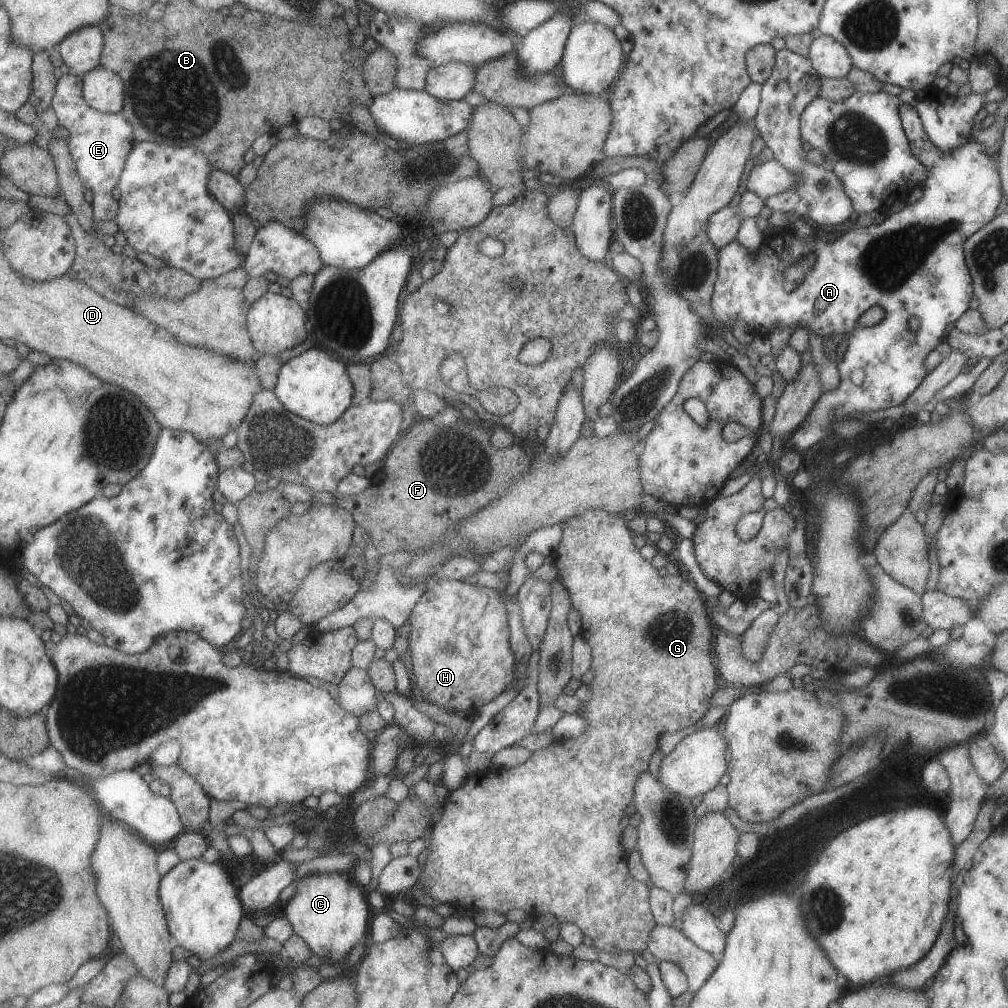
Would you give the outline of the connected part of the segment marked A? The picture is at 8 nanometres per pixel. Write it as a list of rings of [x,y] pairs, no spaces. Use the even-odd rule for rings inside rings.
[[[901,105],[898,108],[900,123],[907,137],[910,151],[913,156],[918,158],[918,161],[925,167],[926,175],[922,180],[922,195],[913,203],[906,203],[901,210],[896,213],[885,214],[883,221],[877,225],[869,225],[863,228],[851,228],[847,232],[841,233],[840,237],[834,242],[822,242],[818,237],[814,236],[812,241],[799,240],[790,229],[782,230],[775,235],[765,237],[761,246],[758,248],[758,255],[756,257],[750,257],[747,251],[736,239],[733,239],[729,244],[722,246],[718,250],[718,267],[716,272],[716,279],[714,287],[710,296],[710,307],[717,321],[722,322],[724,327],[730,330],[730,327],[735,321],[744,322],[752,335],[755,336],[768,336],[773,328],[788,328],[792,324],[798,322],[805,322],[811,328],[811,330],[820,337],[829,335],[832,336],[835,333],[843,333],[843,338],[848,339],[845,357],[840,363],[837,364],[839,381],[838,385],[833,390],[823,392],[823,394],[817,399],[817,402],[811,407],[811,410],[807,413],[807,416],[803,419],[803,422],[787,437],[787,448],[798,453],[806,453],[812,450],[813,445],[816,442],[821,442],[825,436],[831,434],[831,426],[834,423],[840,423],[851,419],[851,414],[857,414],[857,412],[875,412],[875,410],[885,410],[890,406],[899,406],[902,402],[919,386],[919,383],[925,378],[927,370],[923,365],[923,360],[929,352],[933,349],[942,348],[943,340],[945,336],[945,328],[949,324],[953,324],[963,312],[969,308],[969,300],[974,296],[972,293],[972,278],[970,277],[968,268],[966,267],[963,254],[963,243],[965,239],[973,234],[976,230],[979,230],[984,224],[987,224],[994,216],[995,209],[1003,204],[1000,174],[998,171],[998,153],[989,156],[985,153],[985,148],[974,140],[969,140],[965,144],[962,144],[959,148],[943,152],[940,148],[937,148],[928,138],[925,129],[922,127],[917,111],[913,110],[909,105]],[[812,253],[815,255],[815,260],[811,267],[805,273],[803,279],[799,281],[799,284],[795,286],[791,292],[785,292],[781,282],[783,281],[783,273],[786,267],[789,267],[796,262],[799,262],[805,254]],[[871,306],[879,306],[881,310],[887,315],[887,318],[880,320],[877,324],[870,327],[859,328],[855,325],[859,315],[867,308]],[[915,316],[919,318],[919,327],[917,330],[911,330],[909,328],[909,318]]]

